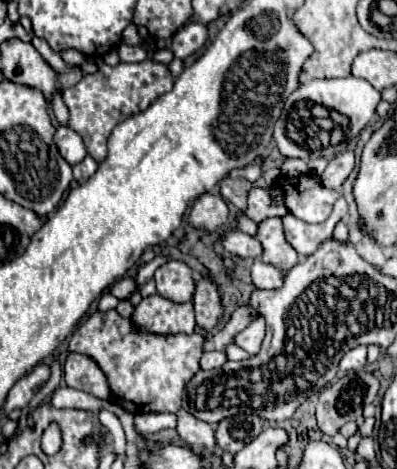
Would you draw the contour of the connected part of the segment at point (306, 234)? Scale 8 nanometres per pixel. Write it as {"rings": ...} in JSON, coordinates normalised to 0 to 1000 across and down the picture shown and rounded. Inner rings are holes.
{"rings":[[[854,422],[839,439],[839,452],[834,461],[809,473],[809,478],[773,478],[773,473],[758,473],[748,465],[738,465],[733,456],[723,456],[713,465],[713,482],[718,482],[718,507],[723,516],[743,529],[743,537],[758,546],[758,550],[773,550],[783,546],[788,537],[798,537],[798,529],[839,507],[839,490],[849,482],[849,473],[874,461],[874,431],[869,422]]]}

